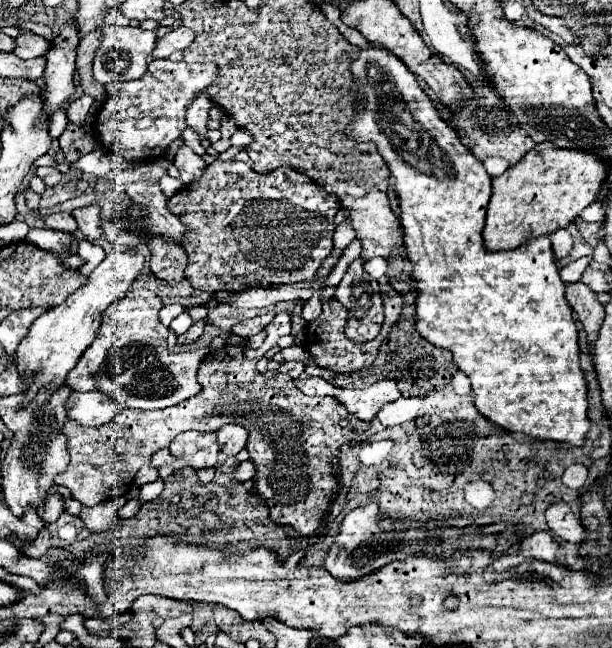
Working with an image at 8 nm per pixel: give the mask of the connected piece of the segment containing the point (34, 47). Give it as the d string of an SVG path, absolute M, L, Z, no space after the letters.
M22 32L20 36L14 38L16 42L16 48L12 50L18 58L36 58L36 56L44 56L44 52L48 50L48 40L42 38L42 36L36 36L32 32Z

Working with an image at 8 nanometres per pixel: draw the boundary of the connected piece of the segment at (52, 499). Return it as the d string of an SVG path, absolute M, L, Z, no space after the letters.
M54 494L54 496L48 496L44 500L44 510L36 510L38 516L42 518L44 524L52 524L58 520L58 516L64 512L64 504L62 504L62 496L60 494Z

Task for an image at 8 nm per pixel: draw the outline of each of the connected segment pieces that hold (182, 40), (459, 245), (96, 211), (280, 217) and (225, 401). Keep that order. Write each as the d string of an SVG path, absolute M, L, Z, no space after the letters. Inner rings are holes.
M178 26L170 34L166 34L166 36L162 36L158 40L152 56L154 58L168 58L172 52L184 50L192 40L194 40L194 32L190 28L186 28L186 26Z
M382 46L364 48L352 62L350 70L358 86L360 110L358 105L352 124L344 132L356 142L374 142L394 178L392 190L402 210L400 226L404 232L404 248L414 266L410 280L416 282L418 294L416 332L434 346L452 352L454 364L472 382L478 412L492 424L508 432L524 432L532 438L582 446L584 436L590 430L590 420L586 416L586 380L580 368L578 330L572 320L572 308L564 298L566 286L558 276L550 238L532 238L516 250L486 250L482 226L492 192L492 178L482 162L460 142L458 132L446 124L438 106L424 92L416 76L392 52ZM400 102L404 102L404 108L412 112L416 122L420 122L420 136L418 132L380 130L380 122L386 122L390 114L396 114Z
M88 204L84 208L72 210L72 216L78 224L78 232L88 238L90 242L98 240L102 236L102 220L100 220L100 206L98 204Z
M214 160L206 166L204 174L184 184L170 200L168 210L180 218L188 228L188 236L182 242L182 248L188 254L188 264L184 276L192 288L200 292L242 292L254 286L270 288L280 284L296 284L312 278L322 260L332 252L332 234L334 234L334 216L340 210L336 196L328 196L324 188L308 180L308 176L292 170L278 168L268 176L254 172L244 162L224 162Z
M282 310L266 326L268 336L256 352L252 352L250 346L242 346L242 344L224 346L214 352L208 352L200 364L200 370L198 370L198 382L200 382L202 390L196 396L192 396L172 408L164 408L164 410L156 410L156 412L126 408L126 410L120 410L108 424L104 424L100 428L80 428L80 424L76 424L74 420L66 420L60 432L64 432L64 436L66 436L70 462L68 462L66 470L54 478L54 484L68 488L72 492L72 498L78 500L82 506L96 506L96 504L106 502L110 498L126 496L132 488L132 480L134 480L136 472L140 470L140 466L148 464L150 456L154 452L168 448L170 442L174 440L174 436L178 436L180 432L186 432L186 430L214 432L226 424L240 424L250 432L248 452L250 452L250 460L256 466L254 492L258 496L262 496L264 502L270 506L272 520L280 526L292 526L302 536L316 534L318 528L322 526L322 520L326 518L330 502L334 500L334 496L338 492L338 480L336 480L334 466L330 460L334 460L334 454L338 452L338 448L342 444L352 442L366 428L366 422L358 420L356 416L350 416L348 410L332 398L304 396L294 386L290 376L286 376L286 374L278 374L276 378L268 380L256 370L256 362L266 354L268 348L276 346L276 340L280 336L290 332L290 326L292 326L292 312Z

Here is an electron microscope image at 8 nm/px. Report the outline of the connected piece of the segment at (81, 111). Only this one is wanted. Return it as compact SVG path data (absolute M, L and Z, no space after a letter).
M84 94L82 98L78 98L78 100L74 100L74 102L68 106L68 110L66 110L68 120L70 120L70 122L76 122L76 124L84 124L84 118L86 118L92 102L94 102L94 98L92 98L92 96L86 96L86 94Z

